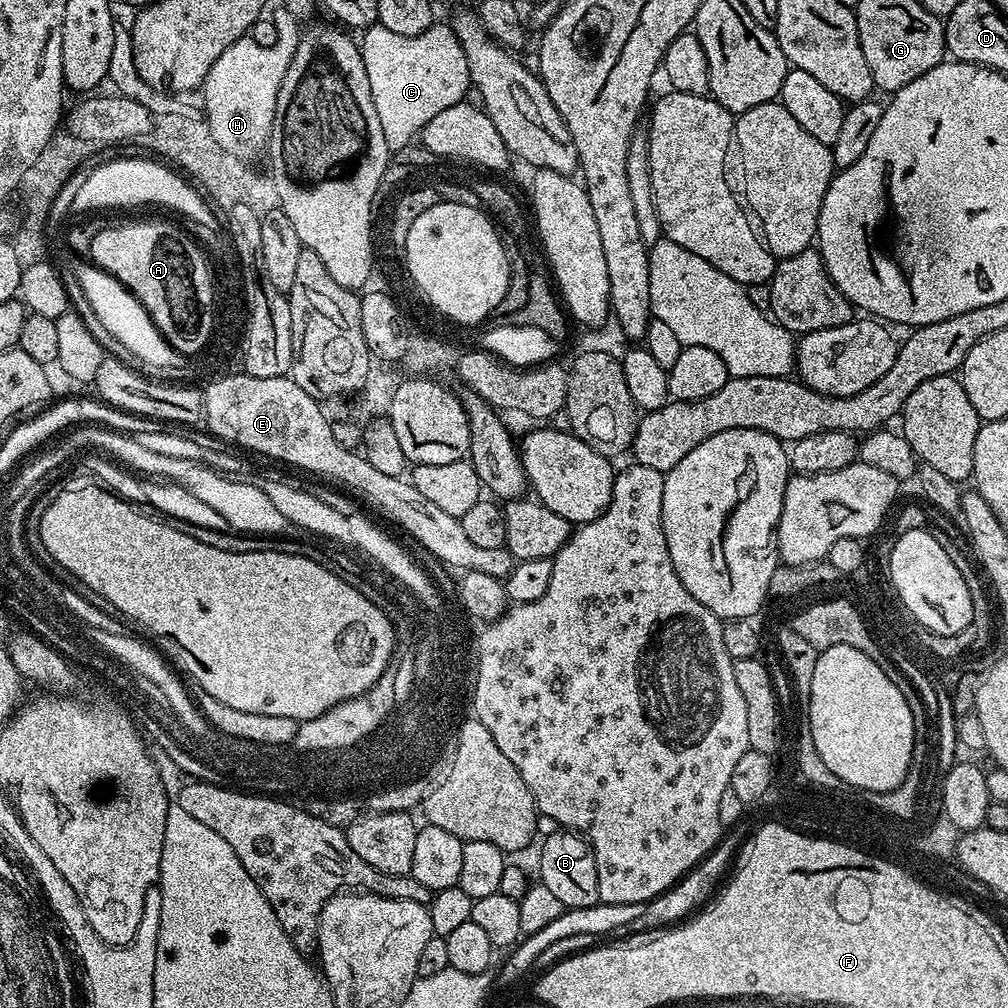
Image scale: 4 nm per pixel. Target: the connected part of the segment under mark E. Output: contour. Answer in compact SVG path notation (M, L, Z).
M233 374L228 376L222 376L213 379L209 383L208 389L203 389L202 392L202 420L203 423L208 423L206 426L207 431L212 433L213 436L218 436L221 439L227 441L229 445L235 446L237 449L246 450L244 448L249 448L252 452L261 452L264 456L269 456L272 460L281 460L284 464L293 464L296 468L301 468L304 472L313 472L316 476L325 476L328 480L333 480L336 484L345 484L352 492L357 492L366 503L372 508L377 508L382 515L388 520L393 520L402 531L408 536L413 536L430 555L436 560L441 560L444 564L449 564L452 568L460 568L463 573L465 572L477 572L478 574L490 574L494 578L498 578L500 581L505 580L510 573L512 573L512 565L514 563L512 555L508 553L507 547L495 548L494 550L486 550L482 546L477 546L475 542L470 542L470 538L466 538L466 530L462 530L462 522L460 517L454 514L445 514L439 506L431 503L425 496L420 493L419 490L414 490L414 486L407 479L401 478L399 476L391 477L387 474L382 474L379 470L374 470L373 466L367 462L366 458L359 451L346 449L345 446L340 446L337 439L334 438L333 431L331 430L329 417L324 417L324 412L322 409L321 401L316 400L310 394L306 394L306 390L302 390L302 386L298 386L295 382L288 376L275 376L274 378L254 378L247 374Z

